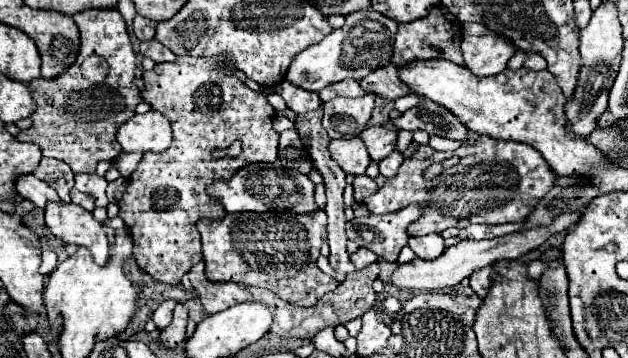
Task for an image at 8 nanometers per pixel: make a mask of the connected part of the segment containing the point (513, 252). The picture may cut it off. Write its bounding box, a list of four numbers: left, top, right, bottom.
[391,212,581,292]

